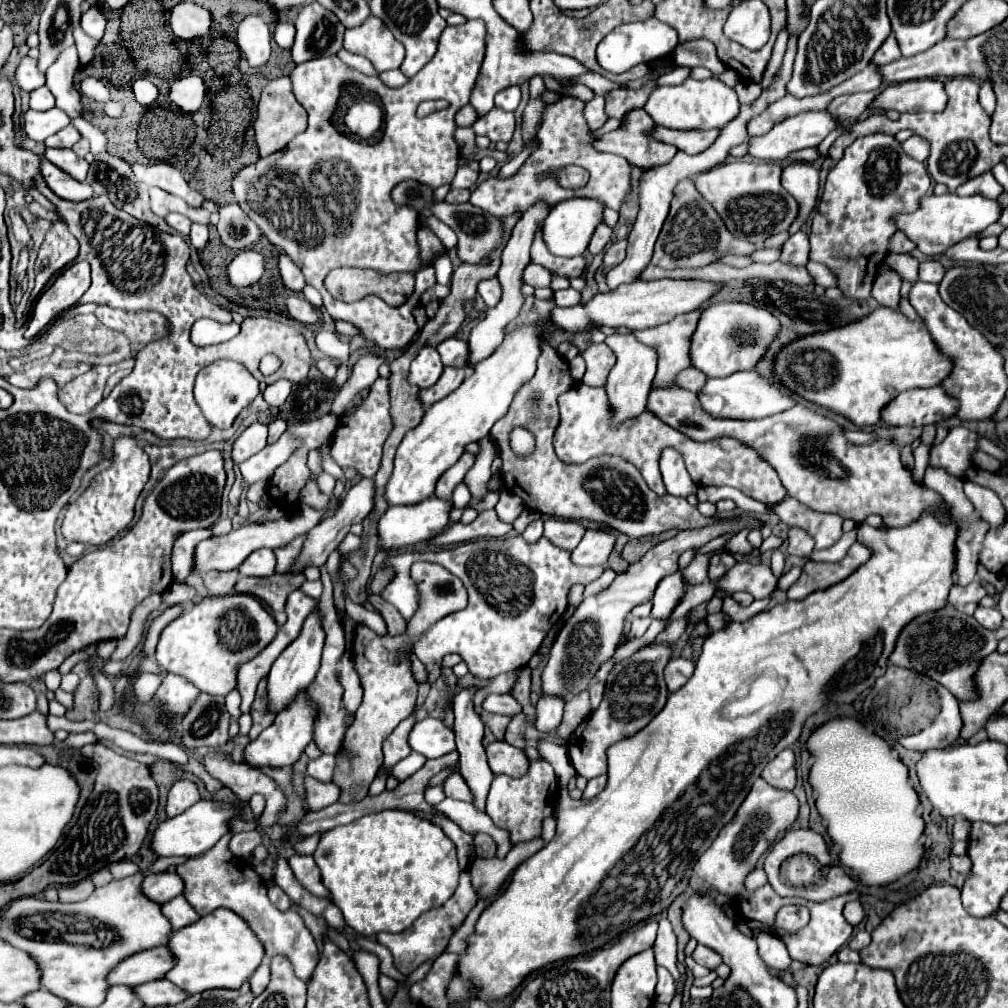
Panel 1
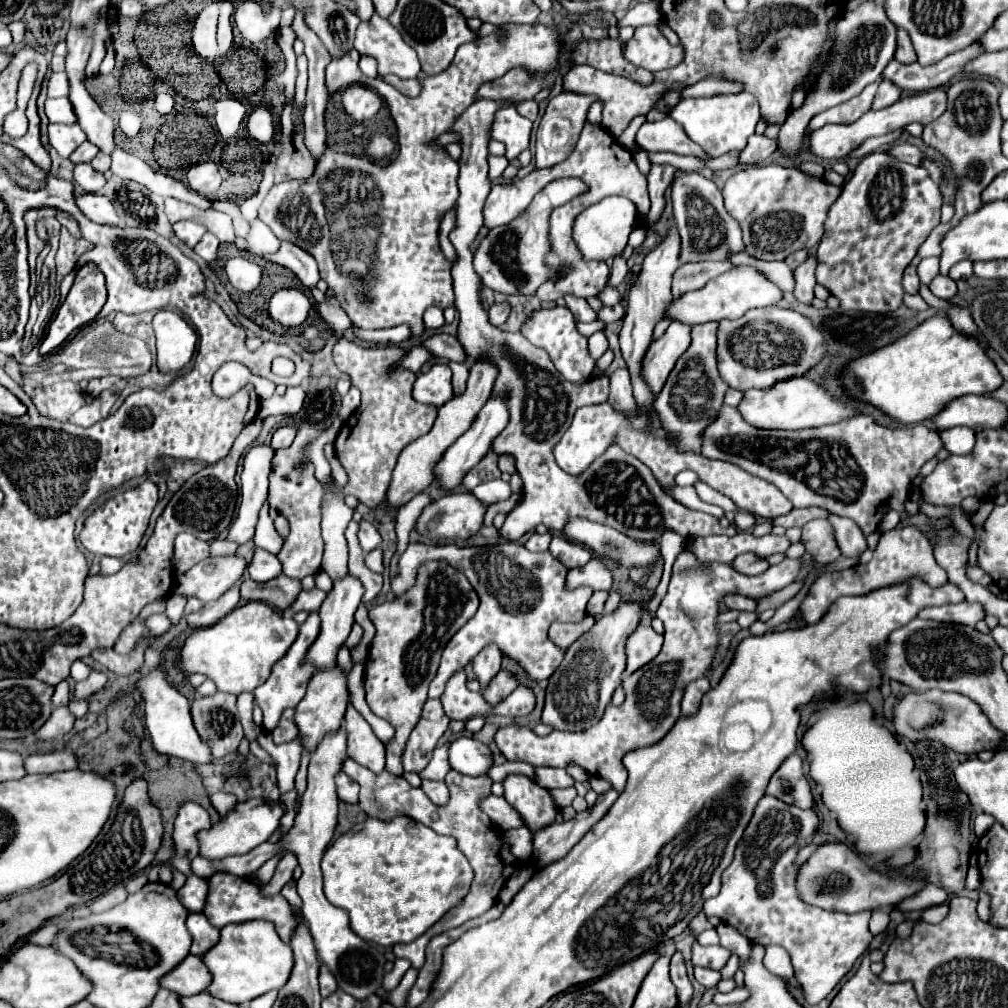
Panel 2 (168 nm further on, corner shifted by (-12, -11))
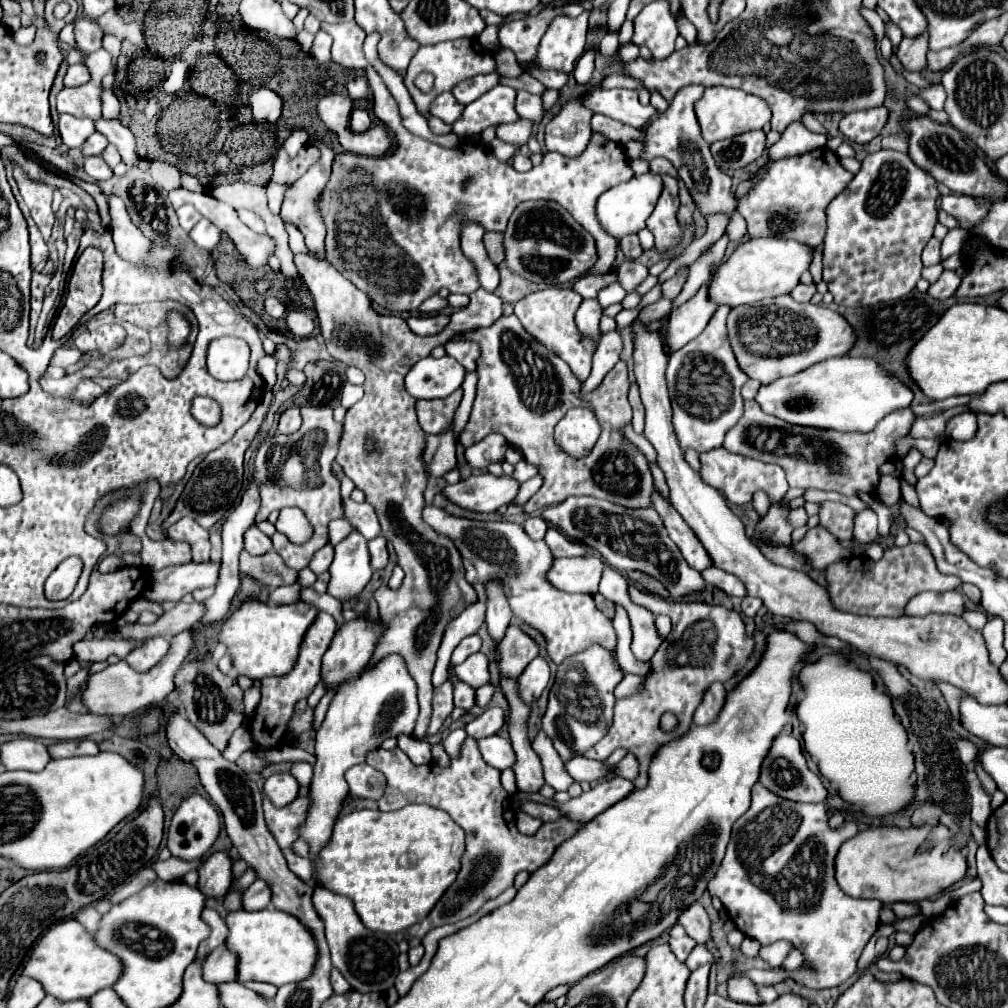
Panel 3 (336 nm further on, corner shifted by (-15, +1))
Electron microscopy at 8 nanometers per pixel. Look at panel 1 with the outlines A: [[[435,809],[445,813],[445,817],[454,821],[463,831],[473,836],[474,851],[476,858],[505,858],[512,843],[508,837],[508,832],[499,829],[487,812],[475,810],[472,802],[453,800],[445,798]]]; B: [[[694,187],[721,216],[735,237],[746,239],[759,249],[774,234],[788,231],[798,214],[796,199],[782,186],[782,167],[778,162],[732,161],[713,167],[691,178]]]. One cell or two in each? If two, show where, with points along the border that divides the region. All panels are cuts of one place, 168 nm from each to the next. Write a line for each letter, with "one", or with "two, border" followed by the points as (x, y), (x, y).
A: two, border (471, 835), (478, 831), (487, 834), (496, 845), (496, 855)
B: one

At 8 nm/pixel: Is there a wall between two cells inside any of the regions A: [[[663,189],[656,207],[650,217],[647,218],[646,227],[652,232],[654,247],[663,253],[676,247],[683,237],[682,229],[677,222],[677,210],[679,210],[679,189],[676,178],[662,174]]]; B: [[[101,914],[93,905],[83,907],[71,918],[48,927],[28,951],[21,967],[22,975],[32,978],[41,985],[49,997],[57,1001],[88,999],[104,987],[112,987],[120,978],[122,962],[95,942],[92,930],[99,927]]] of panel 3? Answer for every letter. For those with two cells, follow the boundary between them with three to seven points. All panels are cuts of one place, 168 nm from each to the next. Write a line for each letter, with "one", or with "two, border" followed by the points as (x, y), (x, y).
A: one
B: two, border (71, 916), (81, 923), (91, 931)

